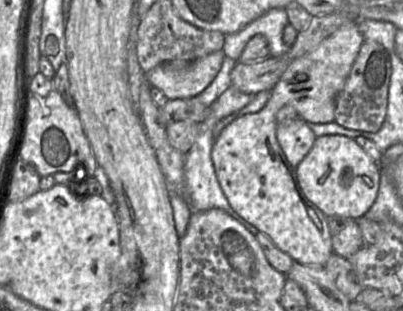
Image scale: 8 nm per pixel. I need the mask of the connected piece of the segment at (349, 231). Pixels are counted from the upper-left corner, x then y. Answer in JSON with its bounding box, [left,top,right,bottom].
[327,216,365,259]

